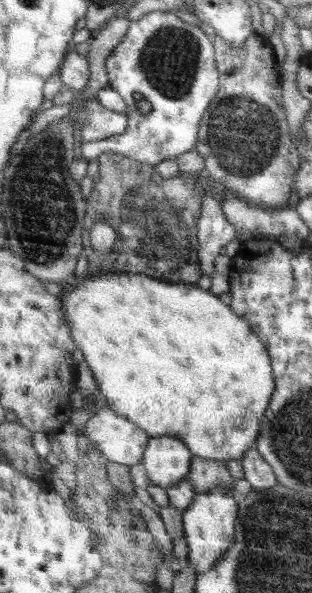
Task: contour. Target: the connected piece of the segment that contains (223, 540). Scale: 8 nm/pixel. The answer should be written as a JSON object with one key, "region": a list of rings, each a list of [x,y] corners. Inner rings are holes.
{"region":[[[210,489],[205,493],[197,493],[194,500],[183,511],[184,539],[188,543],[189,555],[186,563],[192,565],[198,573],[212,569],[221,561],[226,550],[234,544],[234,524],[236,518],[236,500],[228,489]]]}

